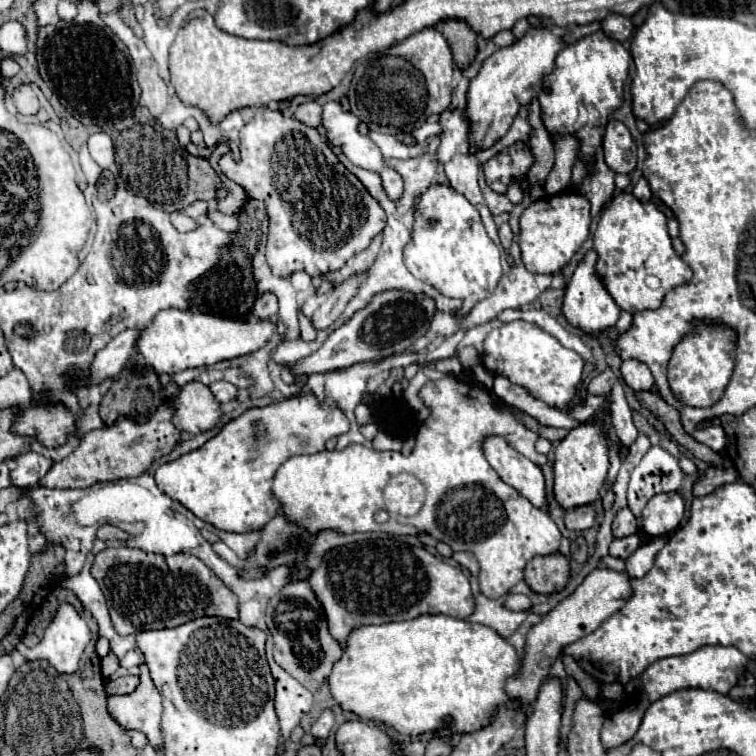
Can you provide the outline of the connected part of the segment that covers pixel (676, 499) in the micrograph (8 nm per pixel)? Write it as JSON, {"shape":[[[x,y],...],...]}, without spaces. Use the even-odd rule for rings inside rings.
{"shape":[[[679,492],[657,494],[643,512],[643,532],[649,536],[663,536],[679,528],[685,518],[685,502]]]}

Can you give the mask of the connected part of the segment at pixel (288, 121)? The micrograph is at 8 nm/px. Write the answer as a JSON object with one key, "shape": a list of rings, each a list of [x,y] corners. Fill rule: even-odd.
{"shape":[[[255,108],[253,120],[247,122],[247,124],[241,128],[239,162],[235,162],[235,158],[233,158],[231,152],[225,152],[225,154],[221,156],[221,160],[219,160],[219,168],[221,168],[221,172],[223,172],[229,180],[233,180],[233,182],[237,182],[239,186],[243,186],[245,192],[247,192],[251,198],[261,200],[261,202],[265,204],[265,210],[267,210],[267,216],[269,216],[269,234],[267,234],[267,252],[265,252],[265,256],[267,256],[267,264],[269,264],[269,268],[271,268],[271,272],[273,272],[275,276],[281,276],[281,278],[283,278],[283,276],[291,276],[293,272],[307,272],[311,278],[315,278],[315,276],[325,276],[325,274],[329,274],[329,272],[333,272],[333,270],[339,270],[351,256],[355,256],[357,252],[365,250],[365,248],[369,246],[369,242],[373,240],[373,236],[379,234],[379,232],[383,232],[383,228],[385,228],[385,212],[381,212],[381,206],[377,204],[377,200],[373,200],[373,196],[369,196],[369,192],[365,192],[365,186],[357,180],[357,176],[353,176],[353,174],[337,160],[337,156],[333,154],[333,150],[329,148],[329,144],[321,138],[321,134],[319,134],[315,128],[309,128],[309,126],[301,124],[299,120],[295,120],[295,118],[283,116],[279,110],[273,112],[273,110],[269,110],[269,108]]]}

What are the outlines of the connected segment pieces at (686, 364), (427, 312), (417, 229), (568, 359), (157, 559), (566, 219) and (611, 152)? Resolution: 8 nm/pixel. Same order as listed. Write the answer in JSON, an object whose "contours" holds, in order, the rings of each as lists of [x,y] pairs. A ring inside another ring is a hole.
{"contours":[[[[693,320],[691,330],[673,348],[673,356],[669,360],[669,384],[673,394],[689,406],[703,406],[703,408],[713,406],[723,396],[733,376],[735,368],[733,350],[735,350],[733,328],[725,324],[705,324]]],[[[397,288],[379,292],[371,298],[371,302],[365,308],[357,310],[345,324],[335,328],[327,336],[325,344],[315,354],[299,360],[293,366],[293,372],[309,376],[309,374],[317,374],[317,372],[345,368],[355,362],[379,360],[379,358],[397,354],[397,352],[409,348],[417,338],[427,334],[433,314],[435,314],[435,300],[429,298],[427,294],[415,296],[413,292],[405,292],[405,290],[397,290]],[[415,306],[417,306],[417,316],[415,316]]],[[[439,184],[431,186],[415,202],[415,224],[411,242],[405,248],[405,266],[415,278],[429,282],[441,294],[461,298],[463,312],[459,316],[467,314],[477,300],[489,298],[503,274],[501,250],[487,236],[477,208],[453,188]]],[[[525,320],[501,324],[489,332],[483,348],[483,364],[489,372],[507,376],[555,408],[567,408],[573,402],[583,374],[583,358],[577,352],[567,350],[555,336]]],[[[113,546],[113,548],[105,548],[103,552],[95,556],[91,574],[97,578],[105,594],[111,622],[121,636],[137,634],[141,630],[173,628],[173,626],[185,624],[201,616],[219,616],[219,618],[237,618],[239,616],[237,596],[233,596],[233,592],[225,588],[225,584],[221,584],[221,580],[213,576],[213,572],[197,556],[191,556],[191,554],[175,554],[167,558],[163,554],[149,554],[139,548],[129,548],[129,546],[115,548]]],[[[563,192],[539,202],[533,202],[521,216],[519,246],[527,270],[535,274],[555,274],[571,262],[589,234],[591,214],[585,196],[575,192]]],[[[609,120],[605,138],[603,138],[605,162],[617,174],[629,174],[637,160],[635,160],[635,142],[629,134],[629,128],[619,120]]]]}

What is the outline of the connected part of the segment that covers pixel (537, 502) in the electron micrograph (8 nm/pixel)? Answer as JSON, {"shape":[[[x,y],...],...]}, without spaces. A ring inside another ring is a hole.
{"shape":[[[491,436],[483,444],[485,456],[503,482],[519,490],[535,508],[547,506],[545,478],[539,466],[521,456],[503,438]]]}

